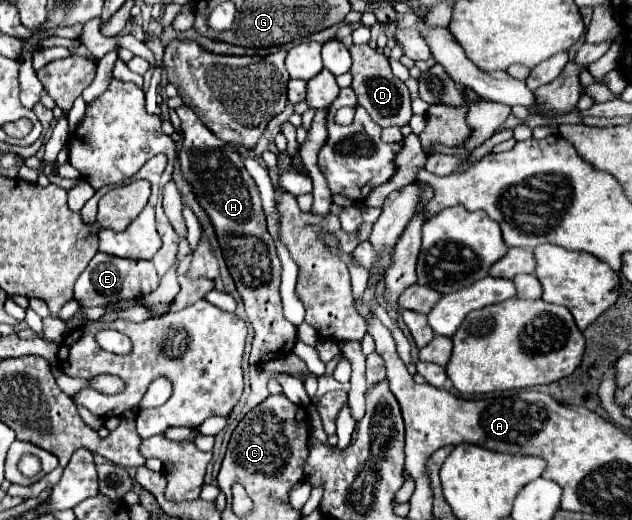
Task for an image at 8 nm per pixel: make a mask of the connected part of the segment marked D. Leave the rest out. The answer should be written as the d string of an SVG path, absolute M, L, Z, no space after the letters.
M367 44L365 46L351 46L349 52L353 58L353 66L351 66L353 84L351 84L351 88L355 90L359 104L373 116L373 120L379 126L405 126L405 124L409 124L409 118L413 116L409 92L407 92L405 84L393 76L387 56L373 50Z

